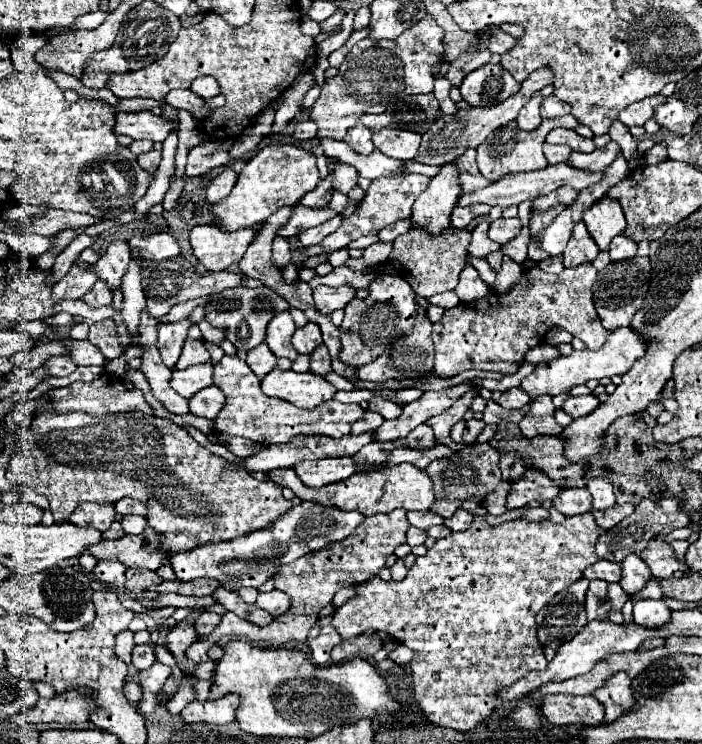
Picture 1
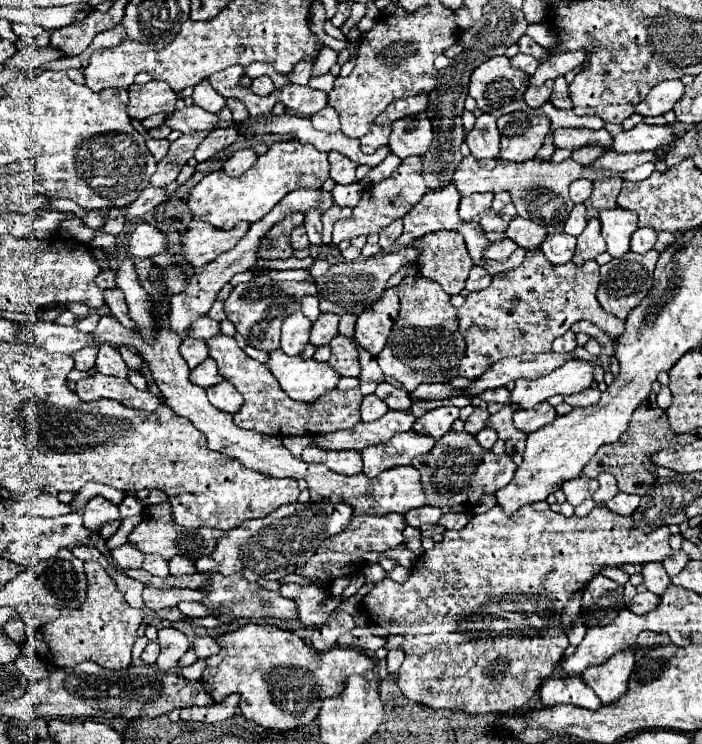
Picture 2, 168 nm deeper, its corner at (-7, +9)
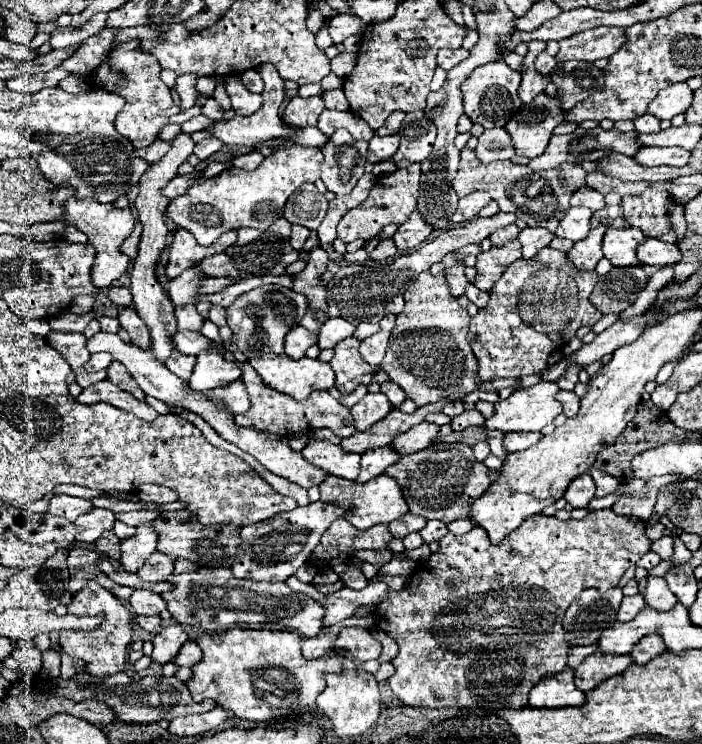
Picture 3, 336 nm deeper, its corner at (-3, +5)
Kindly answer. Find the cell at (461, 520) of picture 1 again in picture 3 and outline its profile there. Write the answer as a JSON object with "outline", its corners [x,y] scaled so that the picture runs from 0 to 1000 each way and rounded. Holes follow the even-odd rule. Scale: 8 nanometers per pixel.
{"outline":[[[611,700],[608,706],[605,706],[605,711],[600,711],[600,722],[603,722],[603,727],[605,730],[614,730],[614,727],[625,727],[628,722],[634,722],[640,716],[640,711],[637,711],[637,706],[631,703],[631,700]]]}

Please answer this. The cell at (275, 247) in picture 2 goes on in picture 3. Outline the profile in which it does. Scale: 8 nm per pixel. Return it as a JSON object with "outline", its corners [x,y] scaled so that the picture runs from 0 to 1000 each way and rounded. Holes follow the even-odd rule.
{"outline":[[[403,292],[397,297],[392,297],[375,313],[369,308],[340,308],[340,319],[338,319],[335,329],[323,332],[318,340],[292,345],[283,353],[283,359],[298,372],[326,370],[326,372],[343,372],[343,375],[349,375],[349,372],[358,372],[358,370],[380,370],[380,367],[386,367],[386,370],[403,370],[406,359],[426,345],[426,340],[412,327],[412,316],[415,316],[415,300],[409,294],[403,294]]]}

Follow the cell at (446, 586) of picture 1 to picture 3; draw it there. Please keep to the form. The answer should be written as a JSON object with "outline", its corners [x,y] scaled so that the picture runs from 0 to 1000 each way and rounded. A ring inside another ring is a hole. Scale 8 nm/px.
{"outline":[[[856,684],[856,687],[842,687],[836,690],[836,695],[819,700],[819,698],[808,698],[808,700],[796,700],[793,695],[776,695],[776,692],[756,692],[751,695],[739,711],[728,714],[714,730],[702,733],[694,722],[694,714],[682,706],[677,706],[668,716],[662,719],[645,719],[637,716],[628,727],[625,727],[625,741],[614,743],[614,749],[603,757],[597,757],[591,762],[591,767],[585,770],[580,789],[571,794],[560,794],[554,797],[551,808],[543,808],[534,816],[534,843],[548,848],[551,853],[557,853],[566,867],[568,867],[568,878],[560,886],[563,894],[563,907],[554,910],[554,923],[557,929],[583,950],[608,950],[608,953],[634,953],[634,950],[699,950],[699,953],[717,953],[717,950],[748,950],[751,948],[751,934],[756,929],[756,923],[762,921],[762,915],[768,915],[771,910],[776,910],[779,905],[796,905],[808,897],[808,862],[805,862],[805,848],[802,848],[802,827],[808,821],[808,816],[813,813],[813,808],[819,808],[825,802],[825,797],[830,792],[848,789],[853,794],[865,794],[870,789],[879,789],[885,773],[922,741],[927,738],[927,724],[919,719],[919,703],[913,698],[899,700],[896,695],[887,692],[876,692],[870,684]]]}

